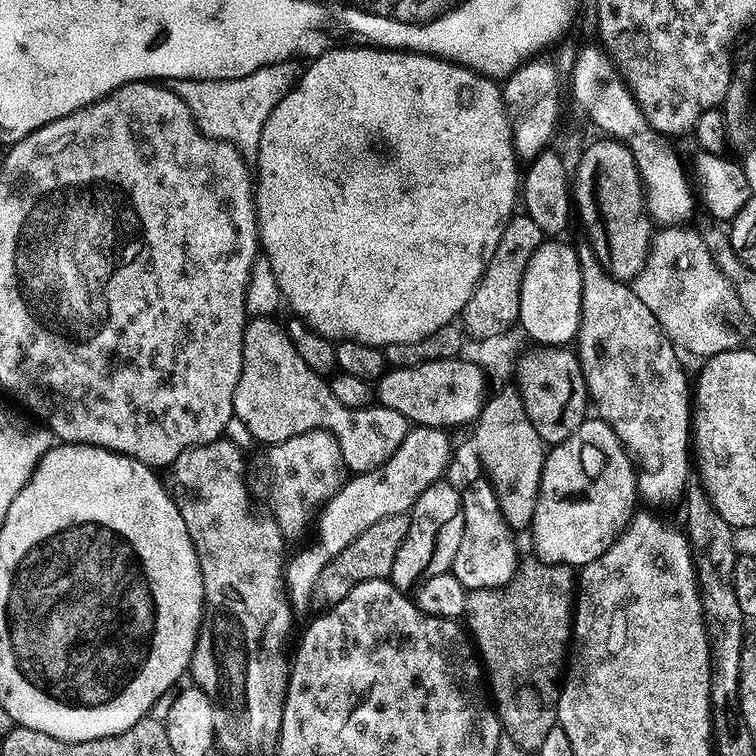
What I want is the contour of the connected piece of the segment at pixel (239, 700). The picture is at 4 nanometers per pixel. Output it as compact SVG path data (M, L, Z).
M221 438L209 444L199 444L193 448L187 448L170 465L166 472L166 487L172 494L172 500L178 506L182 514L182 522L186 522L186 530L194 542L194 550L198 554L198 562L202 570L202 582L204 583L204 603L206 605L206 619L200 626L200 636L194 646L194 654L190 665L190 680L197 688L201 688L210 698L210 702L216 707L214 714L214 730L219 743L224 744L268 744L275 745L282 722L282 710L286 695L286 656L284 660L284 643L288 640L288 630L292 626L294 610L288 603L284 585L284 566L286 556L284 543L286 537L276 525L276 520L270 514L259 516L256 508L252 505L252 496L248 493L248 484L244 481L244 456L236 444L231 444L228 438Z

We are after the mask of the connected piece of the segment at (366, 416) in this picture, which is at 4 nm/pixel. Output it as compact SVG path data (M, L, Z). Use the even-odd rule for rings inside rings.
M252 318L244 326L244 349L242 350L242 370L238 378L238 386L234 390L232 411L237 421L244 423L244 428L256 440L261 440L264 446L281 444L298 434L306 434L323 429L335 438L340 447L342 464L349 473L359 474L380 468L402 446L402 438L406 438L410 421L398 410L365 406L347 408L331 393L329 381L321 373L310 370L306 362L302 362L298 350L294 350L292 340L287 331L276 325L272 318Z

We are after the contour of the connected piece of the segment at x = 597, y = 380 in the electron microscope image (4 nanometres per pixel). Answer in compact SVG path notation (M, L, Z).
M591 244L586 248L575 248L578 258L578 266L581 267L581 322L578 335L578 355L580 365L584 371L584 381L588 387L588 394L591 403L594 405L595 415L599 419L606 421L614 430L614 434L618 434L618 438L624 444L625 450L632 457L635 467L638 469L636 474L636 487L639 495L644 496L654 503L660 504L663 500L676 501L683 497L685 488L690 483L688 477L688 458L690 462L690 380L684 377L684 372L680 369L681 357L678 355L678 349L675 344L669 340L668 335L658 326L658 318L654 318L654 314L650 314L650 309L646 307L646 302L642 302L642 298L638 298L635 287L629 286L621 280L615 280L608 271L598 262L598 258L594 254Z

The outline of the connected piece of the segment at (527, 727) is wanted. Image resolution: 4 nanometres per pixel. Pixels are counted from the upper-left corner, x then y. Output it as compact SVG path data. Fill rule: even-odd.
M535 558L521 559L516 565L514 578L510 578L508 584L497 588L473 588L466 598L462 620L482 661L486 684L490 689L503 735L522 746L522 750L529 754L539 753L546 734L557 727L556 707L566 657L570 652L573 619L574 572L567 564L547 564L545 560Z

